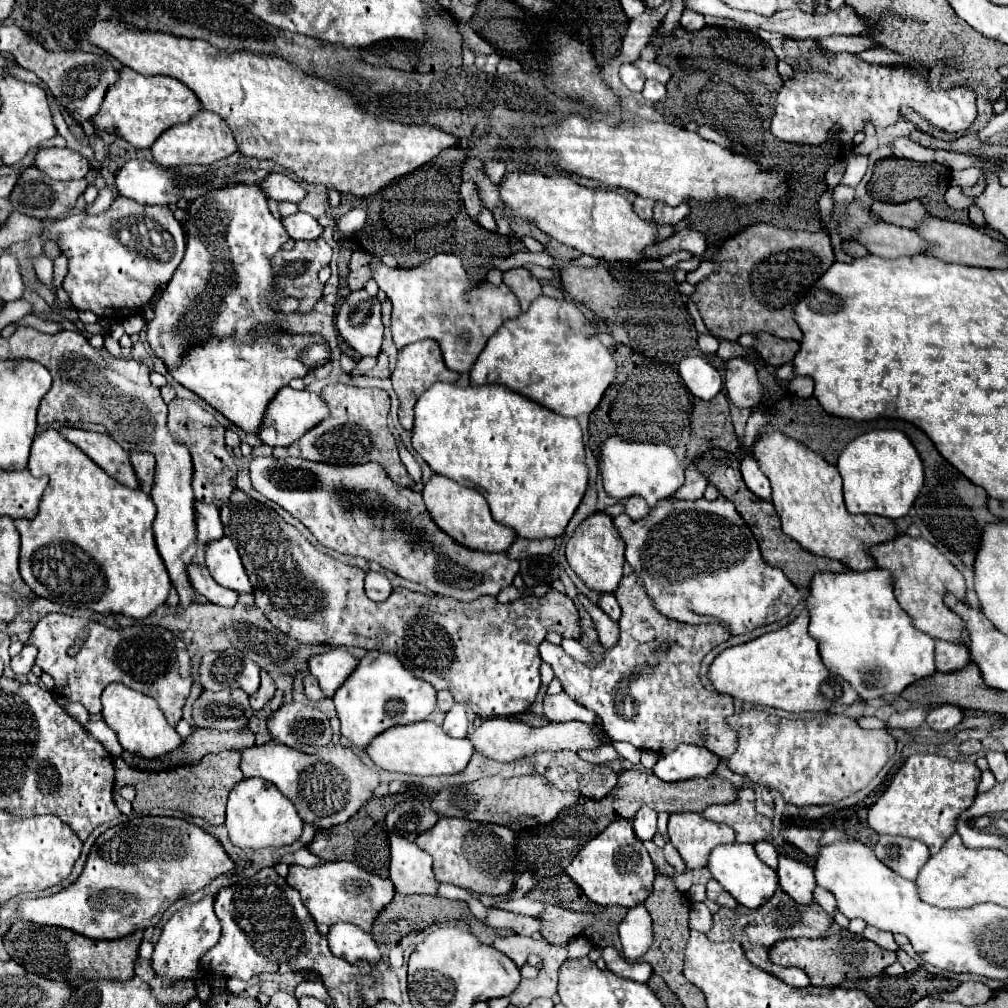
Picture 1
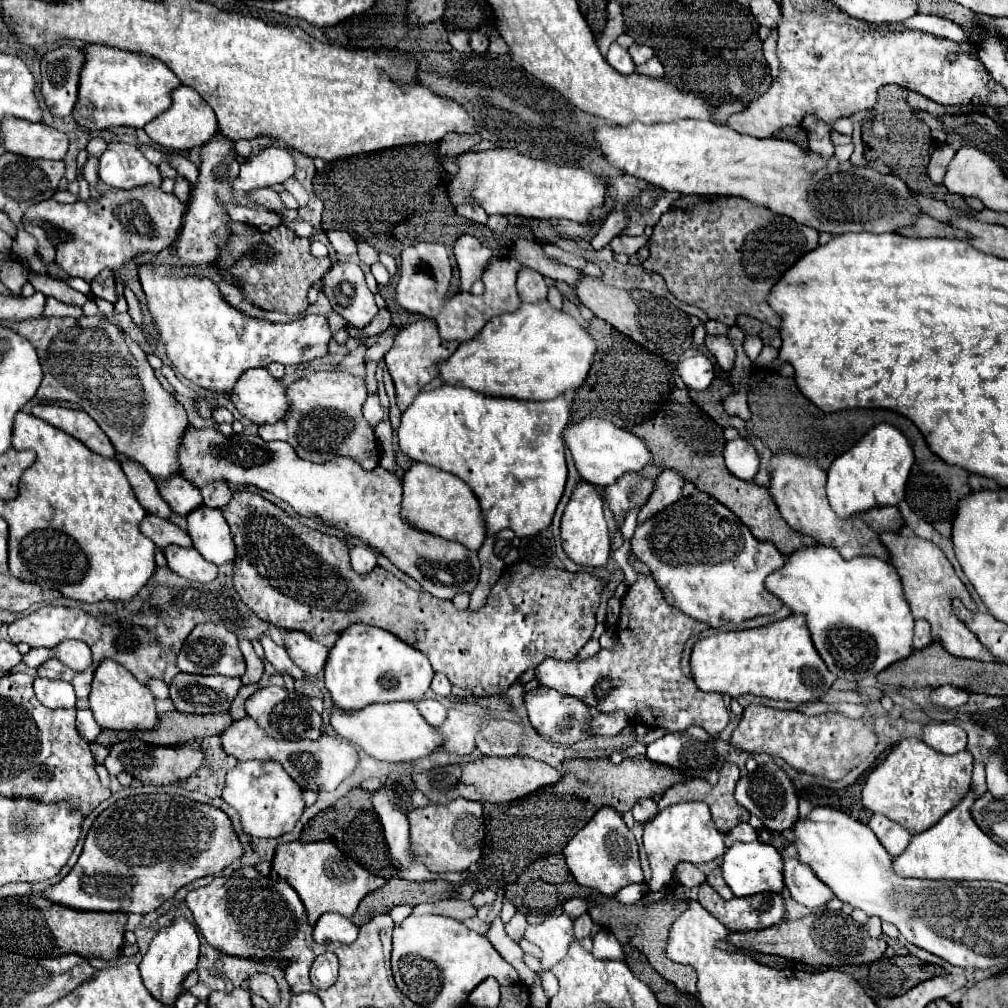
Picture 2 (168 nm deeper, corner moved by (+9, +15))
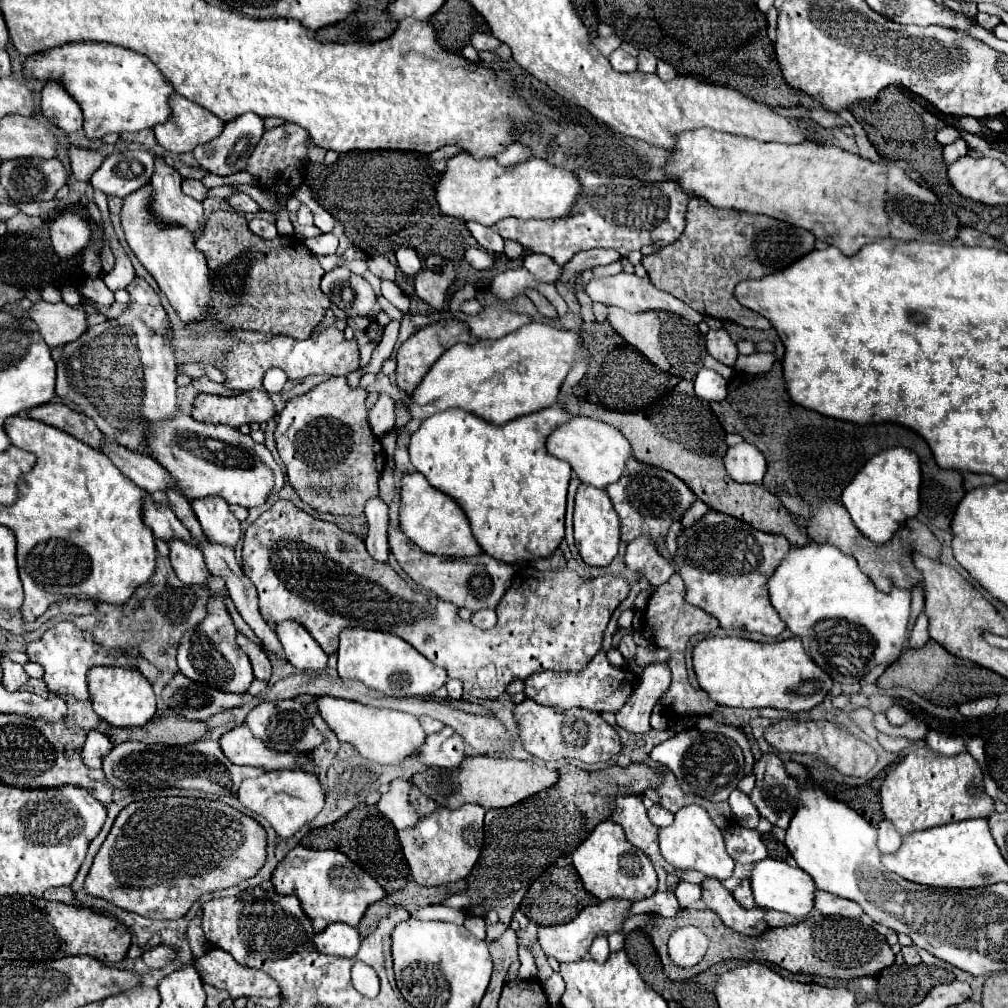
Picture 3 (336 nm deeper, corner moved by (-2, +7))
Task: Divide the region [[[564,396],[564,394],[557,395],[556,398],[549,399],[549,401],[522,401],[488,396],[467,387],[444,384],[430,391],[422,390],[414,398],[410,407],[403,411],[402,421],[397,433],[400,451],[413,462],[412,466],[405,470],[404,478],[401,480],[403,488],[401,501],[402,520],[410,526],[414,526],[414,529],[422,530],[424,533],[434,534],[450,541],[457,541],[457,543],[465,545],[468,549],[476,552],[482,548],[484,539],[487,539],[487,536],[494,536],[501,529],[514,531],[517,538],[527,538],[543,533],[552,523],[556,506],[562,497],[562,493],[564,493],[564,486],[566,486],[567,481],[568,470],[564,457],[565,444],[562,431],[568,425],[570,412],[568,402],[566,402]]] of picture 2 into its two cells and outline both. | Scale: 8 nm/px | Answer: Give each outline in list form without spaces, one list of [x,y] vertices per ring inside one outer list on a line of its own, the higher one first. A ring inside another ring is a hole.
[[[444,384],[435,389],[431,389],[430,391],[422,390],[419,395],[414,398],[410,407],[407,407],[402,413],[402,421],[397,433],[398,447],[405,457],[408,457],[412,462],[426,463],[426,465],[437,467],[437,469],[441,469],[441,471],[456,475],[456,477],[462,479],[462,481],[470,487],[472,493],[476,495],[478,504],[480,504],[486,536],[494,536],[501,529],[510,529],[514,531],[515,537],[517,538],[536,536],[537,534],[543,533],[552,523],[557,508],[556,506],[562,497],[562,493],[564,493],[564,486],[566,486],[568,470],[564,457],[565,444],[562,437],[562,431],[568,425],[570,412],[568,402],[566,402],[564,396],[564,394],[557,395],[556,398],[549,399],[549,401],[522,401],[512,398],[488,396],[467,387]]]
[[[413,462],[412,466],[405,470],[401,483],[403,488],[402,520],[414,526],[414,529],[450,541],[457,541],[470,550],[478,552],[482,548],[487,536],[480,504],[476,495],[462,479],[426,463]]]

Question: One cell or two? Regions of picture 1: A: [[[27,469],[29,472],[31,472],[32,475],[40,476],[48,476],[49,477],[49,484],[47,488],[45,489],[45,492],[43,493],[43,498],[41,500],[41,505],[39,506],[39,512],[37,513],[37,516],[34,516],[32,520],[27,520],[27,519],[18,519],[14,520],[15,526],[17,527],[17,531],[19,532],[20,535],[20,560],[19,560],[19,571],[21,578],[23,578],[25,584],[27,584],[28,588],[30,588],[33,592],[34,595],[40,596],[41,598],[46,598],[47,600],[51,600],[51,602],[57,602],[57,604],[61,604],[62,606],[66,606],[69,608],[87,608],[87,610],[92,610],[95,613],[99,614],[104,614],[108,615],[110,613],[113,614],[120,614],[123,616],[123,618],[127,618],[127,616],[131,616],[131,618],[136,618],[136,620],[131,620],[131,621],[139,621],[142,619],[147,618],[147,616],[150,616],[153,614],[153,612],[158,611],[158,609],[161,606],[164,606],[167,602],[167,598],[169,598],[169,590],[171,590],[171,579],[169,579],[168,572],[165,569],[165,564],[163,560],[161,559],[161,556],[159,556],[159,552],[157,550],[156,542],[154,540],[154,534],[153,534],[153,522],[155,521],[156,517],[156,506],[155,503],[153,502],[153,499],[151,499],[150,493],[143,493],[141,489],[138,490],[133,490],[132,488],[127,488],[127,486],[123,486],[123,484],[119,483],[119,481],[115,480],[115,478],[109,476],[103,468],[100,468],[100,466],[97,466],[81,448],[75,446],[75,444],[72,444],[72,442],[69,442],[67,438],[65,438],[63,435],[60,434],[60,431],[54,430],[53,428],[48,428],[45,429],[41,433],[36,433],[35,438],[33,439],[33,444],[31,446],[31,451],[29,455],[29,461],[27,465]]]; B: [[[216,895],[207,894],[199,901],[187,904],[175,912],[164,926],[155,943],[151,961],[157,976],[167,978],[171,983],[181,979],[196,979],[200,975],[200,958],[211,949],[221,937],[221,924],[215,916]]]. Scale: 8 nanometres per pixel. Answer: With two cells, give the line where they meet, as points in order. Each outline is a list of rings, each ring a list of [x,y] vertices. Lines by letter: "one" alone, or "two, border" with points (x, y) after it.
A: one
B: one

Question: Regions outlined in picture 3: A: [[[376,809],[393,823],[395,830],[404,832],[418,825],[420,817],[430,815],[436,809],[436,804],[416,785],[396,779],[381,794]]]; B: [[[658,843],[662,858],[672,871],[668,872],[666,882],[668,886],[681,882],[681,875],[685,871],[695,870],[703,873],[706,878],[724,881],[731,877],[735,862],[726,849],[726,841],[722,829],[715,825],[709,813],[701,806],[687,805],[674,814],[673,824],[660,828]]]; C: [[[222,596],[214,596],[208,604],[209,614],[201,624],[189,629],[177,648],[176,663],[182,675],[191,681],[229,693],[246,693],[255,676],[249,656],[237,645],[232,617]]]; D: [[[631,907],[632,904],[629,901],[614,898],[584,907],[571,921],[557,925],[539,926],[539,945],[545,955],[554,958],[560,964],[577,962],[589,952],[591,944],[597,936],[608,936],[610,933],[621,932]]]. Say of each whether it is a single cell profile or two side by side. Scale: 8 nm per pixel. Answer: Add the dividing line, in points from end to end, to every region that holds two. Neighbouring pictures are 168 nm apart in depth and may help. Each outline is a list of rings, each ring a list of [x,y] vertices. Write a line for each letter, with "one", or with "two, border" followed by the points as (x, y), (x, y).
A: two, border (411, 783), (408, 801), (420, 816)
B: one
C: one
D: one

